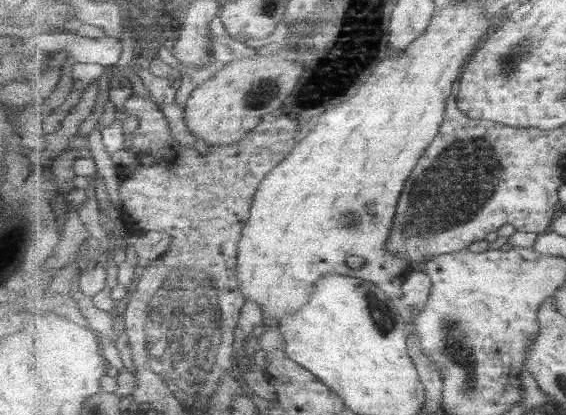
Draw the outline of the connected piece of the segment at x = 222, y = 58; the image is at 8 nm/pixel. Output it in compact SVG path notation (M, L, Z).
M220 16L215 17L210 30L212 57L215 65L227 65L236 59L257 55L257 50L229 35Z

